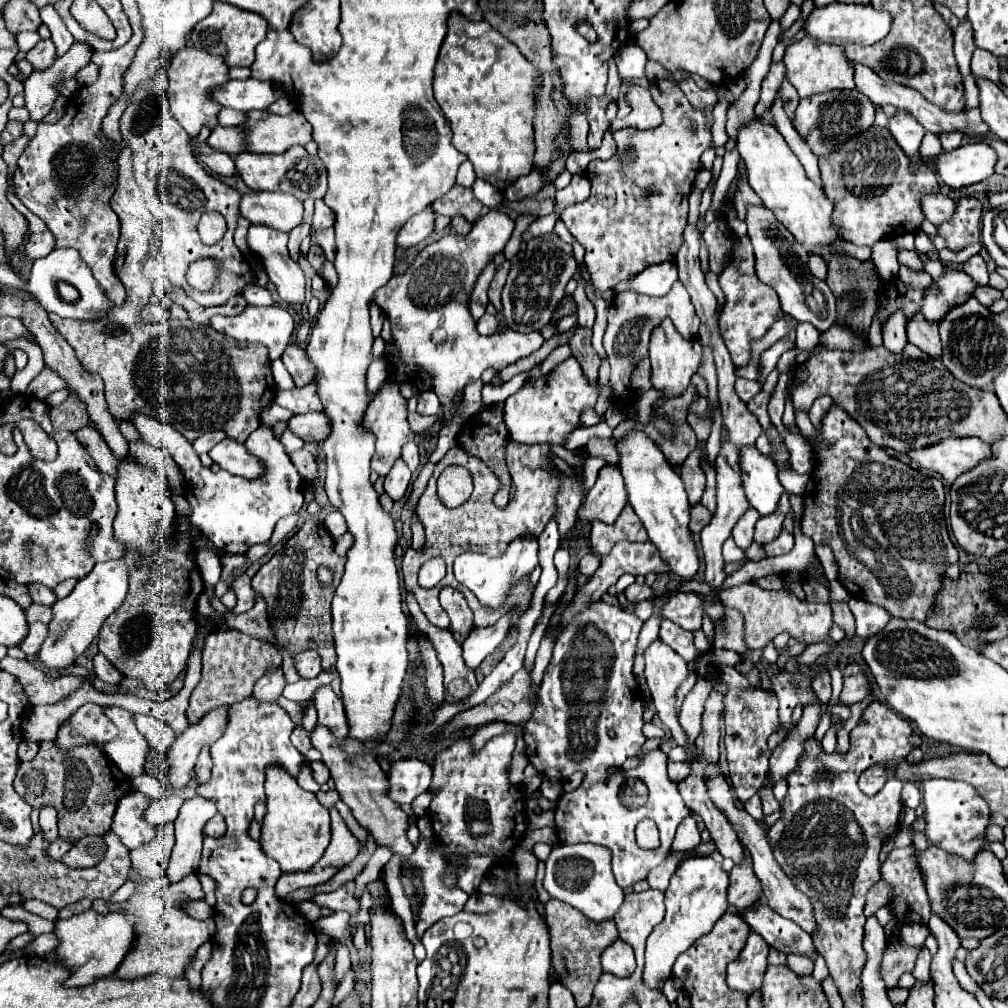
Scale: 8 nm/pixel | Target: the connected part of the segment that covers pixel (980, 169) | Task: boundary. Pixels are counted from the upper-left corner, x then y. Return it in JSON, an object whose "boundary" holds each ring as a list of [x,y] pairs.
{"boundary":[[[969,142],[955,150],[941,152],[935,158],[917,156],[911,160],[909,170],[917,172],[921,166],[933,166],[935,174],[949,188],[961,188],[969,184],[977,184],[993,174],[997,158],[995,152],[985,142]]]}

